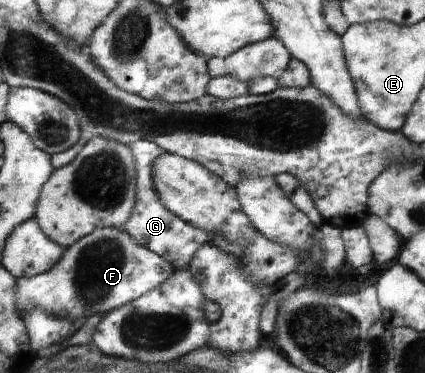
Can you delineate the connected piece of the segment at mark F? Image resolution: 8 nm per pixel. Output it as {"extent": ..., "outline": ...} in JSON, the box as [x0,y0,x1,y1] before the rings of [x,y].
{"extent":[18,227,174,322],"outline":[[[98,227],[65,248],[64,256],[52,269],[34,278],[19,278],[18,306],[24,318],[25,313],[34,308],[70,318],[74,322],[104,317],[106,313],[120,309],[122,305],[161,286],[174,272],[173,263],[166,262],[161,255],[134,242],[128,232],[116,227]]]}

